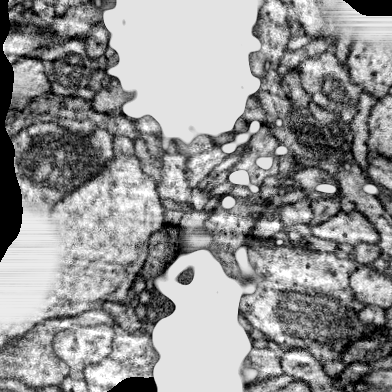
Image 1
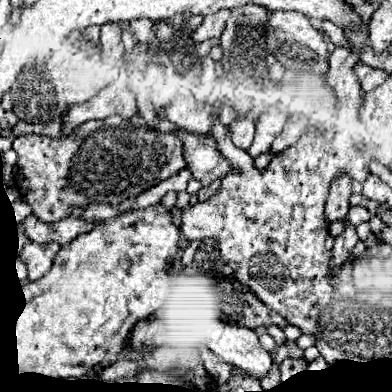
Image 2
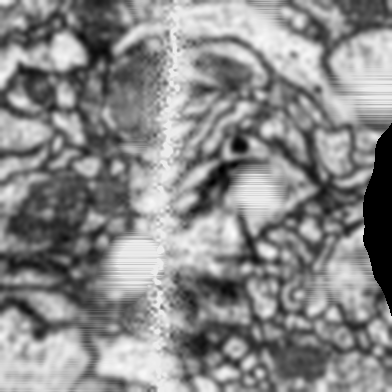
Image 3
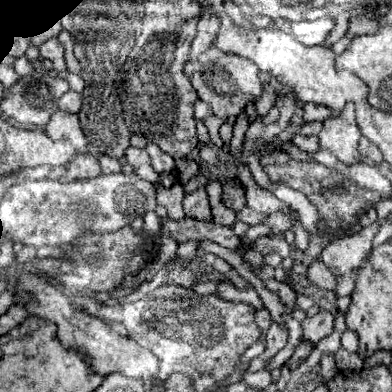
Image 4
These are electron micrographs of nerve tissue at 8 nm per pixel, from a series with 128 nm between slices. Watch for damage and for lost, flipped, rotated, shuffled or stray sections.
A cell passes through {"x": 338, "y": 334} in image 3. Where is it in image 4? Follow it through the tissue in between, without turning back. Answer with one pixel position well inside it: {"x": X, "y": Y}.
{"x": 346, "y": 361}

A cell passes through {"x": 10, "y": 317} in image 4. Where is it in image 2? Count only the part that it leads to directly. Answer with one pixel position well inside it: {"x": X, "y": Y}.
{"x": 39, "y": 258}

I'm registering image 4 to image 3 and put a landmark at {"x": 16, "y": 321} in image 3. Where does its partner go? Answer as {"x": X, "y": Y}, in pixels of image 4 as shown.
{"x": 41, "y": 316}

